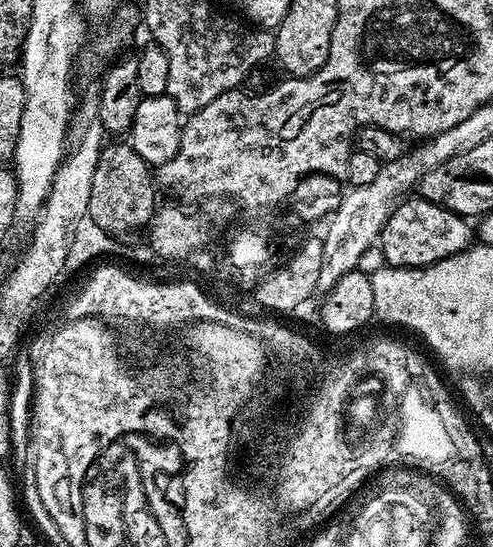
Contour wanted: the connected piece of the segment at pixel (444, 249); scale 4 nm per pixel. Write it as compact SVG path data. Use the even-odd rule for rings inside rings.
M404 198L396 205L379 233L377 244L384 251L386 266L428 267L472 246L473 227L467 224L470 222L464 216L431 203L428 199L414 198Z

